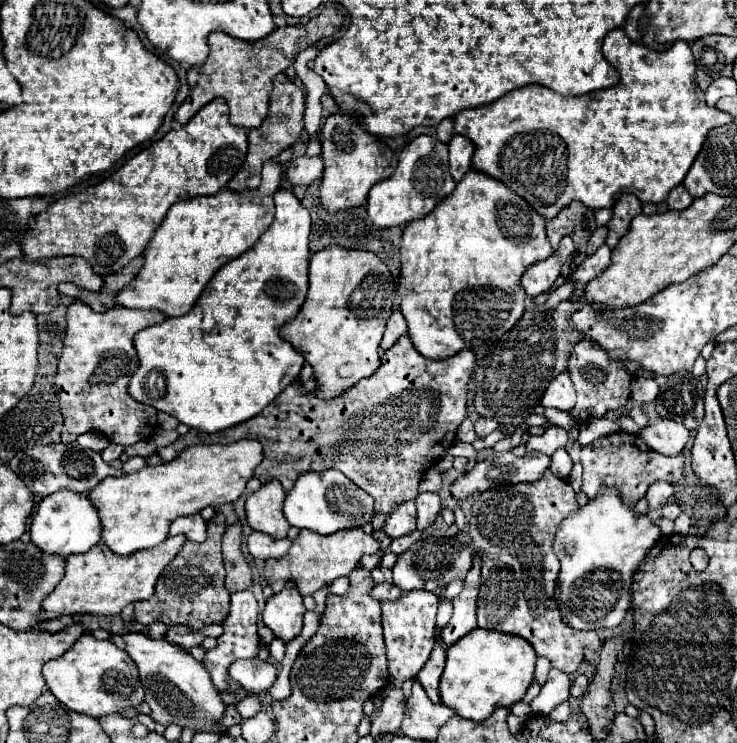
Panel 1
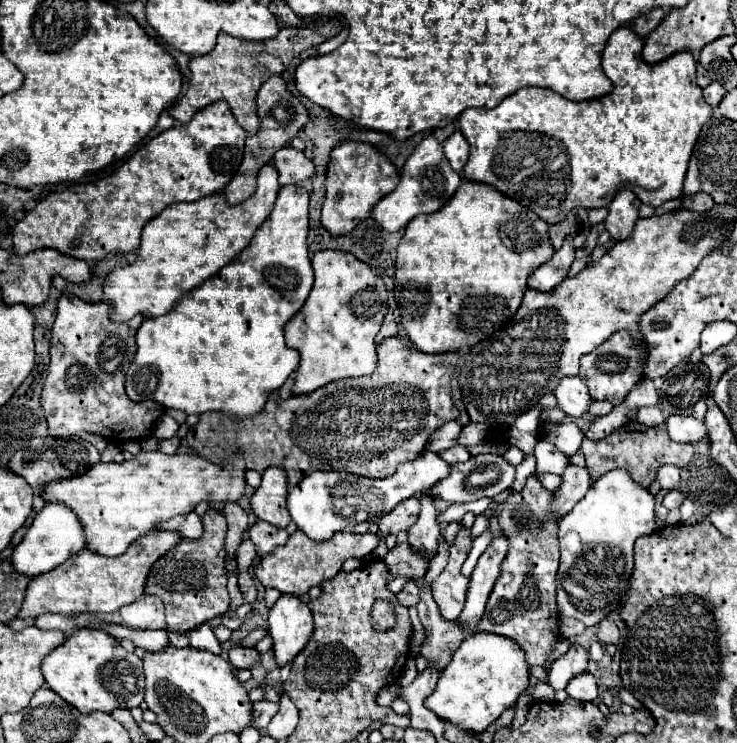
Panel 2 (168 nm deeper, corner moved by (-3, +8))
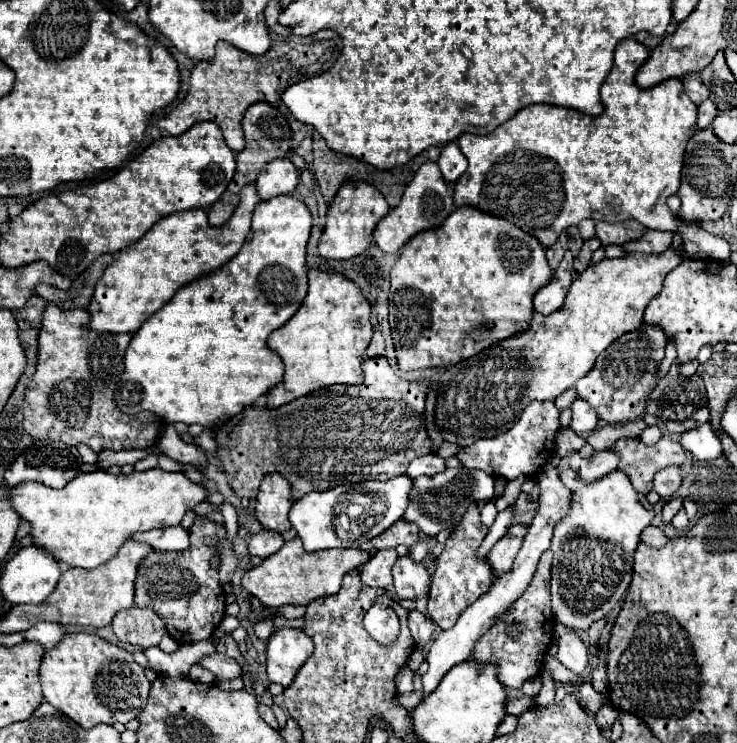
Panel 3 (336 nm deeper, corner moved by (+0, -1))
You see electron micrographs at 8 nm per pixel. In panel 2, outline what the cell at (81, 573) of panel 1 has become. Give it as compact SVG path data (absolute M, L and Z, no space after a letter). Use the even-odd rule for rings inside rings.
M152 530L150 534L144 534L142 538L136 538L134 544L130 544L128 550L116 558L98 556L84 548L72 558L68 558L56 570L44 576L38 576L28 584L26 598L24 598L22 610L18 612L18 618L38 618L40 614L46 614L46 612L58 612L58 614L118 612L122 606L138 600L144 594L144 582L146 582L148 570L178 540L180 540L180 534L176 532Z

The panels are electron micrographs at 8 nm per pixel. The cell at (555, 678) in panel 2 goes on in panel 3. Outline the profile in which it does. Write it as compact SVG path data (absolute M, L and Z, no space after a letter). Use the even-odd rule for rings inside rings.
M557 625L555 633L559 635L559 651L557 651L557 659L573 673L581 675L587 671L589 667L589 651L583 645L583 641L579 639L579 635L567 627Z

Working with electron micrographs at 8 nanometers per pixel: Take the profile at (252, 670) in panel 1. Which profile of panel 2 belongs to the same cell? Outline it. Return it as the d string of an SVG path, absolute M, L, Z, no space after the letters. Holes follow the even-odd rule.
M234 646L228 650L228 660L236 670L242 668L252 668L254 664L260 662L260 654L254 648L244 648L244 646Z

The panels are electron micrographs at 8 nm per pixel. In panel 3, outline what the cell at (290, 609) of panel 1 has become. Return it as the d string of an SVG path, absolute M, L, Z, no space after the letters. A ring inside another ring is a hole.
M283 627L277 629L267 641L267 675L271 683L283 687L291 685L291 679L299 667L309 659L313 641L303 629Z

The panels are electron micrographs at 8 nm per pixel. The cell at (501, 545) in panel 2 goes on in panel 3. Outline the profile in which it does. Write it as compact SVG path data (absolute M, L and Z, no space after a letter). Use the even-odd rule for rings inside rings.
M513 525L505 537L501 537L495 547L489 551L487 555L487 563L491 565L491 571L495 575L495 579L499 579L501 575L505 575L507 571L511 571L515 555L521 547L521 541L527 533L527 527L523 525Z

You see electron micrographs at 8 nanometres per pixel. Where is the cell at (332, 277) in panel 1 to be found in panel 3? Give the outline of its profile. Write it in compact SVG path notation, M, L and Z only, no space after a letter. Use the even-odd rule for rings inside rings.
M309 269L309 293L299 307L299 311L293 315L289 323L285 323L281 329L273 331L269 335L269 347L281 355L283 365L285 365L285 379L279 387L271 389L269 393L269 407L281 407L289 401L295 401L307 393L313 393L317 389L335 385L335 383L345 383L345 385L359 385L363 383L363 357L365 349L369 347L371 335L373 335L373 325L369 321L371 317L371 303L363 297L359 287L351 281L345 279L343 275L337 273L325 273L319 269Z

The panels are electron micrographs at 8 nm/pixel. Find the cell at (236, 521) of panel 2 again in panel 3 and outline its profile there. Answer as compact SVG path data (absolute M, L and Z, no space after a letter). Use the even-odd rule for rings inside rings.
M199 503L195 509L193 509L197 515L201 515L201 517L207 517L207 519L211 519L211 521L215 521L215 523L219 523L219 525L223 525L223 517L221 517L221 513L219 513L219 509L215 507L215 505L211 505L211 503Z

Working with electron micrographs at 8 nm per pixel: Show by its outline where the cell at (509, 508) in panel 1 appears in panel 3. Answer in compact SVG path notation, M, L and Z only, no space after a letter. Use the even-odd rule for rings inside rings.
M551 553L541 555L537 571L529 587L525 589L525 593L503 615L499 615L493 627L475 643L475 649L473 649L475 661L489 661L499 665L499 679L509 689L521 687L525 679L539 677L543 659L553 641L555 619L551 615L551 601L549 601L551 561L553 561Z

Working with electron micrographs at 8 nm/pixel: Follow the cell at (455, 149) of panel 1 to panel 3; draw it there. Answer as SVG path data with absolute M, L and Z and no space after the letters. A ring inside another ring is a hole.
M455 141L447 143L441 151L441 157L439 157L439 169L443 171L443 177L447 181L455 181L459 179L459 175L463 175L463 171L467 169L467 159L461 155L459 147Z

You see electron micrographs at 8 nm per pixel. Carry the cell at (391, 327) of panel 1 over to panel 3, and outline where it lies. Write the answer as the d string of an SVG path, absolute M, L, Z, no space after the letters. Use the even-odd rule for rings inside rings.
M375 331L365 355L367 357L377 357L377 355L383 355L383 353L385 353L385 337L383 337L381 331Z

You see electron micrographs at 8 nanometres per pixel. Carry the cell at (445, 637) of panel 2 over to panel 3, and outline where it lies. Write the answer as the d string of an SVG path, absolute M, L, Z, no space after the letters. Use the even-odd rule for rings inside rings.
M409 555L399 557L393 567L393 587L397 597L401 599L417 599L427 593L431 583L429 565L415 563Z

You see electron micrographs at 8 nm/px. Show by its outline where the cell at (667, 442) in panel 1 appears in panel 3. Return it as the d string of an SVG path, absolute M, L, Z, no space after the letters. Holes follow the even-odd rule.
M709 423L681 433L679 443L685 451L689 451L699 461L709 461L709 459L721 457L721 443Z

